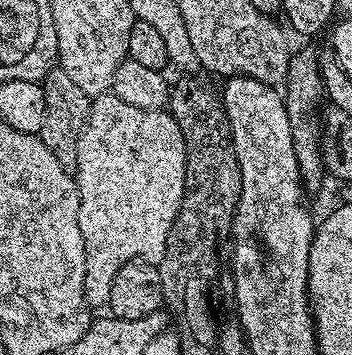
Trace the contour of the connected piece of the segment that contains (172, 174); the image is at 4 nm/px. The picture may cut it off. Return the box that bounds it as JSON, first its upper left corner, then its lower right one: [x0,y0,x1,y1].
[73,92,187,307]

